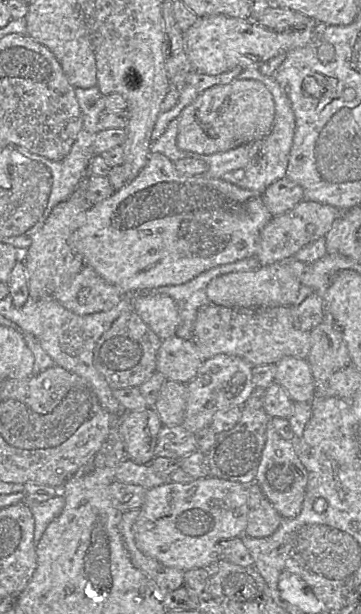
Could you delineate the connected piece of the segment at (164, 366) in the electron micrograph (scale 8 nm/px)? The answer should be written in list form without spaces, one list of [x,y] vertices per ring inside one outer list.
[[[174,335],[161,342],[157,352],[156,372],[163,374],[167,380],[186,384],[196,376],[204,361],[192,339],[182,339]]]

